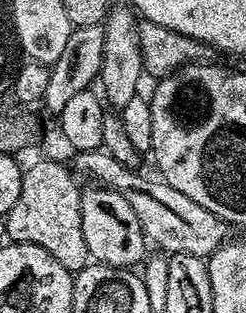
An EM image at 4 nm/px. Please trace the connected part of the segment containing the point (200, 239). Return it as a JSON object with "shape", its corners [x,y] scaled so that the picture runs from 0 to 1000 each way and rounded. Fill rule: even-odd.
{"shape":[[[378,479],[370,486],[325,486],[309,502],[317,527],[370,546],[402,565],[398,581],[472,610],[504,617],[516,607],[581,610],[614,629],[642,636],[650,649],[675,655],[736,703],[736,719],[720,725],[720,744],[687,744],[687,764],[703,776],[703,808],[752,808],[793,815],[797,821],[841,827],[854,812],[878,808],[886,796],[919,773],[923,738],[931,738],[927,709],[878,690],[866,677],[841,674],[833,661],[809,658],[789,639],[764,636],[736,610],[715,610],[667,578],[606,578],[577,572],[553,543],[533,543],[508,527],[484,521],[476,508],[423,479]]]}

